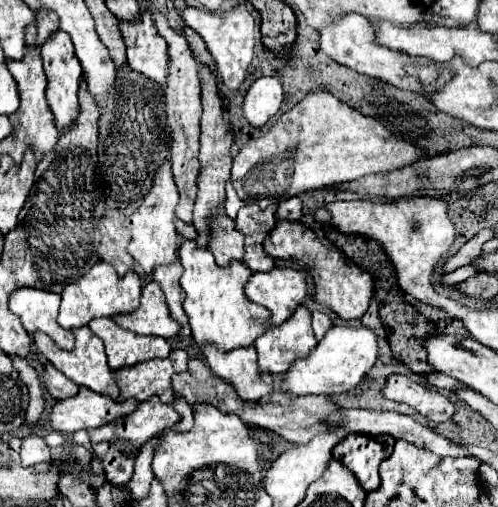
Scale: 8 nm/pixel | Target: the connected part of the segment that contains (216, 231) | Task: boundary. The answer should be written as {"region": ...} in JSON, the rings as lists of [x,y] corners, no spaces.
{"region":[[[215,213],[215,217],[211,217],[207,249],[221,267],[227,267],[231,259],[243,259],[243,235],[235,229],[233,219],[229,219],[225,213]]]}

